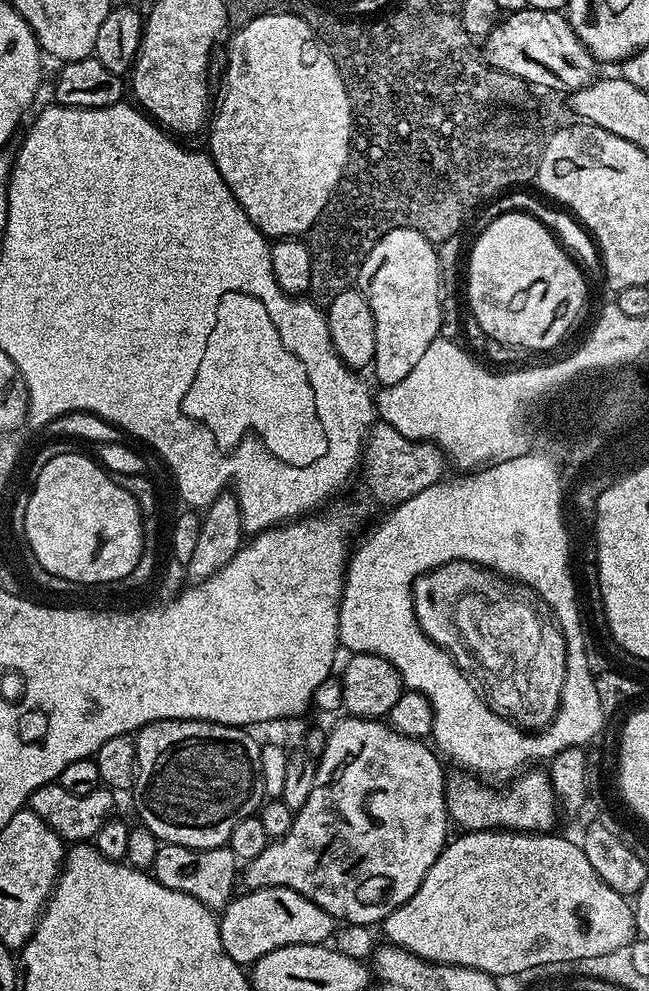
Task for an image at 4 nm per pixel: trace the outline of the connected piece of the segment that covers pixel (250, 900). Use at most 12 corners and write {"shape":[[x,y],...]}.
{"shape":[[254,888],[219,913],[241,966],[323,944],[334,921],[289,888]]}

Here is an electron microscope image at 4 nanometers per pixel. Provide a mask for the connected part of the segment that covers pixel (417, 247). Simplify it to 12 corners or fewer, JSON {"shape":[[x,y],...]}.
{"shape":[[390,230],[360,266],[377,385],[439,337],[437,249]]}

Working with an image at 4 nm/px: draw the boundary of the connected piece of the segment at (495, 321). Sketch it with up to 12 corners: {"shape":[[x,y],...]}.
{"shape":[[525,212],[487,221],[468,308],[490,339],[554,347],[585,273]]}

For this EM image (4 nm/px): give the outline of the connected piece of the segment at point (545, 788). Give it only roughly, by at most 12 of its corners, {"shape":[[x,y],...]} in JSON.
{"shape":[[547,771],[499,792],[449,775],[448,818],[464,832],[547,832],[558,805]]}

